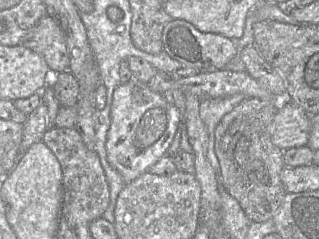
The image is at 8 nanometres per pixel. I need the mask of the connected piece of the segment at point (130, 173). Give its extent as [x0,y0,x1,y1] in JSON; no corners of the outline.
[106,78,181,183]

